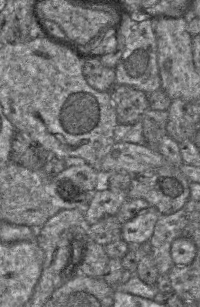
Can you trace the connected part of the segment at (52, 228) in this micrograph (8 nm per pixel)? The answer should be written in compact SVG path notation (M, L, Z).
M65 209L49 218L46 223L37 230L37 242L44 252L42 267L49 267L52 253L62 233L69 227L79 225L88 232L89 226L85 220L84 211L80 209Z

